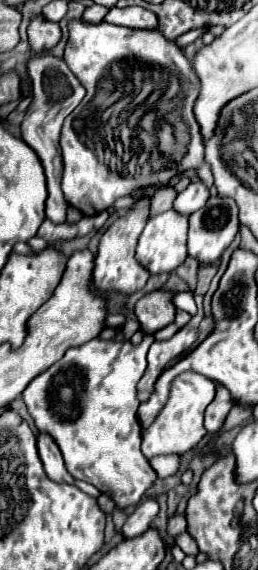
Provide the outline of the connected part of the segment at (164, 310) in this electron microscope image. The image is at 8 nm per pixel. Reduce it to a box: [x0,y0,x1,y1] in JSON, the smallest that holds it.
[135,290,175,334]

